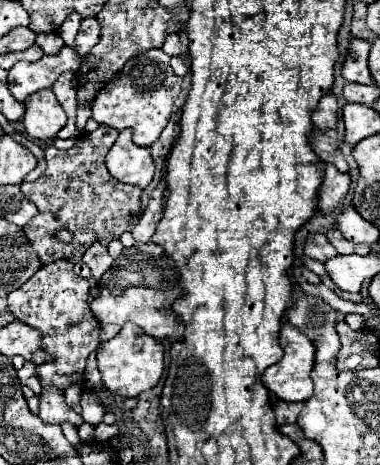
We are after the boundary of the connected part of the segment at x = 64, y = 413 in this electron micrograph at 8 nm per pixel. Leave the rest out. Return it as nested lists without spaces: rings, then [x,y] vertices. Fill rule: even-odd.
[[[42,388],[40,392],[40,412],[38,416],[46,424],[62,424],[70,422],[72,426],[82,426],[84,420],[80,414],[76,414],[64,400],[64,392],[58,392],[58,388]]]

